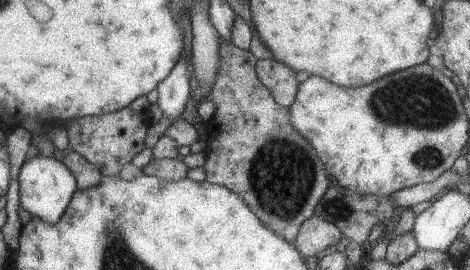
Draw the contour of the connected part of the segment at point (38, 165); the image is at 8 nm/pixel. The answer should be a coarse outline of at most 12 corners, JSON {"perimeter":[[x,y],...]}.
{"perimeter":[[39,154],[18,172],[20,208],[48,224],[59,220],[74,175]]}

